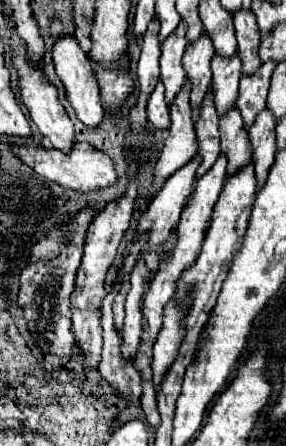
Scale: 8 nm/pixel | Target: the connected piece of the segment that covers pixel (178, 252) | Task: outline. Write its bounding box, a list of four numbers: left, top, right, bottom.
[135,159,225,429]

